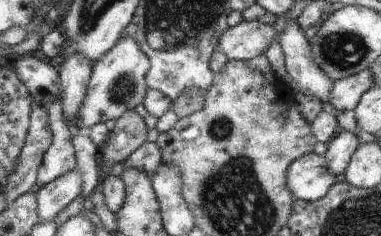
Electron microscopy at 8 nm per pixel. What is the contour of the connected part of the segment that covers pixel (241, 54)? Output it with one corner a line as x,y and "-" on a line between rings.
240,21
237,25
226,27
216,41
215,48
218,48
227,60
247,61
256,58
260,53
264,53
266,48
275,38
275,30
268,24
256,21

